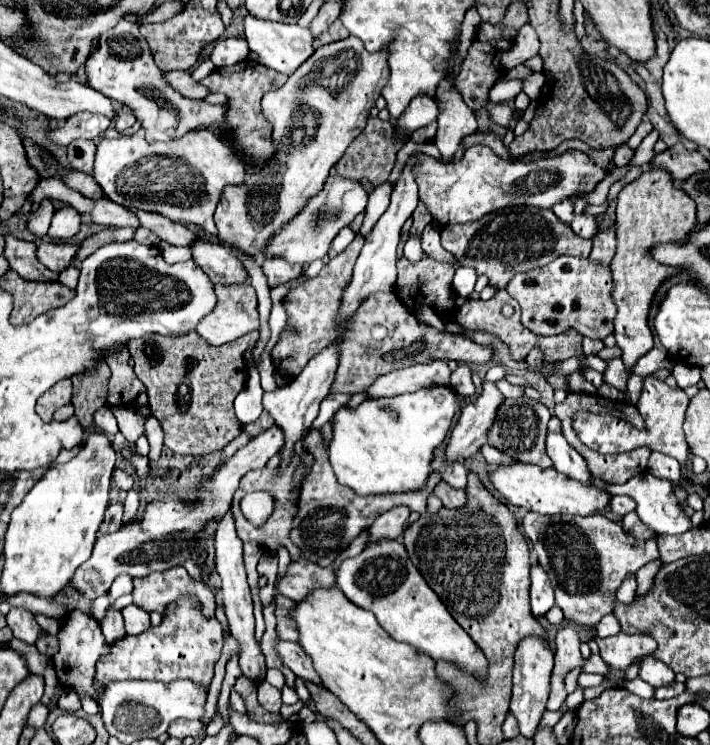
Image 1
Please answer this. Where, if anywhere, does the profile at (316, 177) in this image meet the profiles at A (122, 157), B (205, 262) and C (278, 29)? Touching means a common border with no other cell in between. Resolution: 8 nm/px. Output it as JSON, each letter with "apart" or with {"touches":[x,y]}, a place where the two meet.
{"A":{"touches":[220,198]},"B":{"touches":[224,245]},"C":{"touches":[304,60]}}

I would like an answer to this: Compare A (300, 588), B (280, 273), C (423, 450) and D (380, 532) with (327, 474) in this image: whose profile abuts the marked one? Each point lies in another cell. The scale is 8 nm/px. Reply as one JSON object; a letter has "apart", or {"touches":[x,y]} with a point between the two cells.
{"A":{"touches":[315,563]},"B":"apart","C":{"touches":[368,494]},"D":{"touches":[389,509]}}

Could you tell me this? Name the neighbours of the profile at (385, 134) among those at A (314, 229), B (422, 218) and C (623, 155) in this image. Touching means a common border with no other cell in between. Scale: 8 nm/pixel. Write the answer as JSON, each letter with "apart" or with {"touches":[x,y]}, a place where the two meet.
{"A":{"touches":[347,177]},"B":"apart","C":"apart"}

